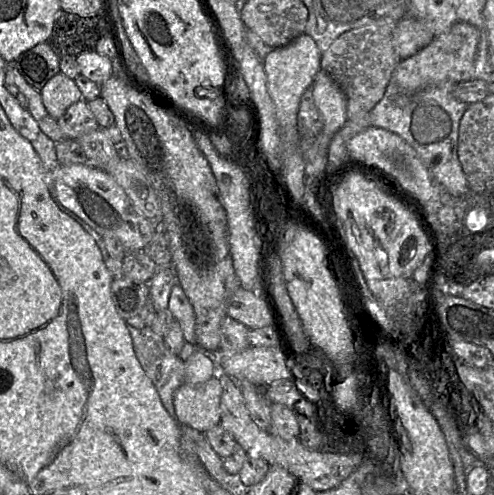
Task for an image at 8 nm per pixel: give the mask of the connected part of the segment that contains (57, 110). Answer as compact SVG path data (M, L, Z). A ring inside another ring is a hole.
M63 73L54 75L42 88L41 97L49 115L58 120L73 103L83 96L75 81Z

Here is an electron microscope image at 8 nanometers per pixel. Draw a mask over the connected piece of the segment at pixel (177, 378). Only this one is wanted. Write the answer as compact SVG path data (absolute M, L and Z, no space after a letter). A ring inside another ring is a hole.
M128 325L127 328L141 367L154 384L164 408L176 419L173 397L184 383L185 362L168 350L164 338L151 327L136 329Z

